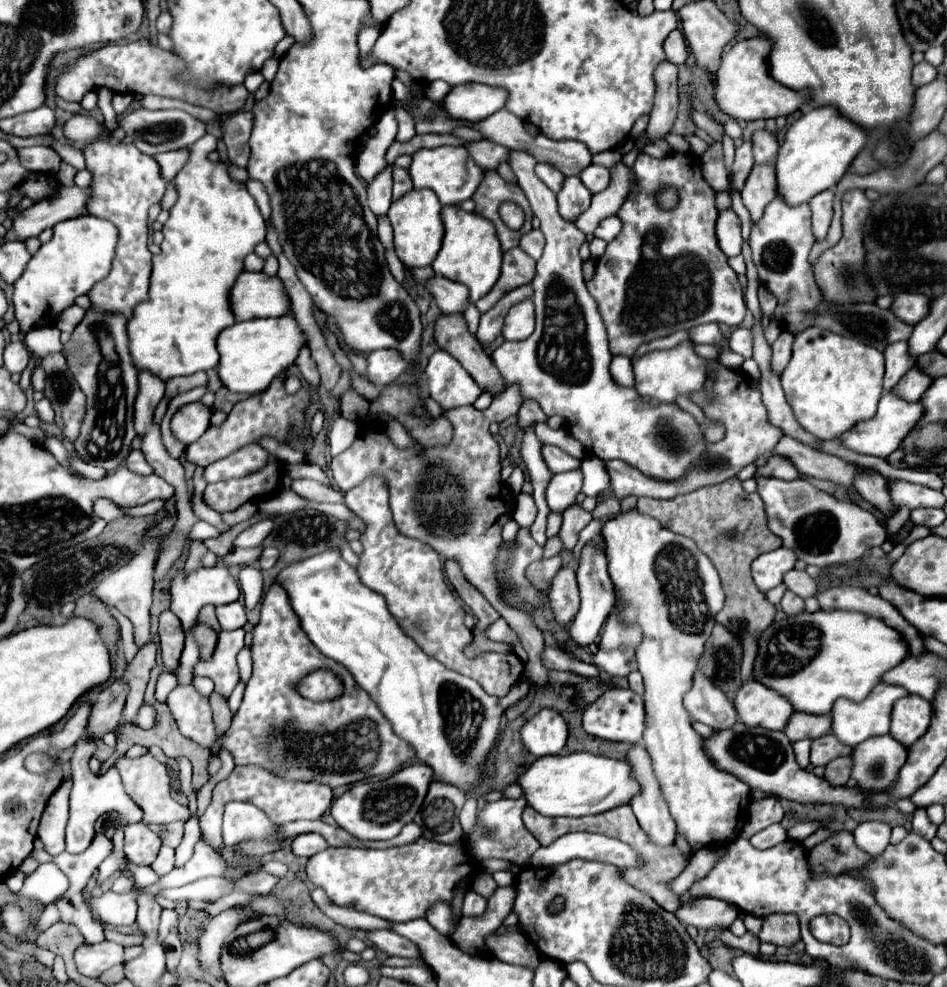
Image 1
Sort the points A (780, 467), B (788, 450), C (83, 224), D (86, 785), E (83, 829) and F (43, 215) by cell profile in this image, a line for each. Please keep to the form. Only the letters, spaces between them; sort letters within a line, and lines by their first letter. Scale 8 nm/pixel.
A
B
C
D E
F

